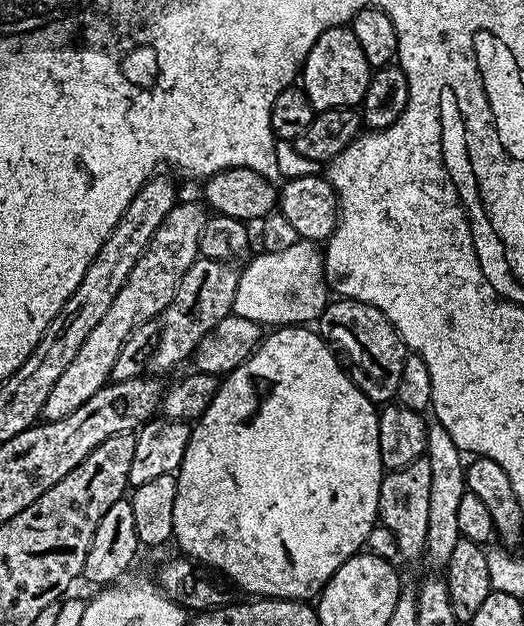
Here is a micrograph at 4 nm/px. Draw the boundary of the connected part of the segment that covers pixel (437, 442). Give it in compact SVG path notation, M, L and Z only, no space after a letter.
M435 420L428 422L424 457L430 464L430 520L426 527L424 554L434 565L444 568L461 539L458 532L458 503L466 492L466 458L458 444L454 444L450 432L446 432L446 428Z

